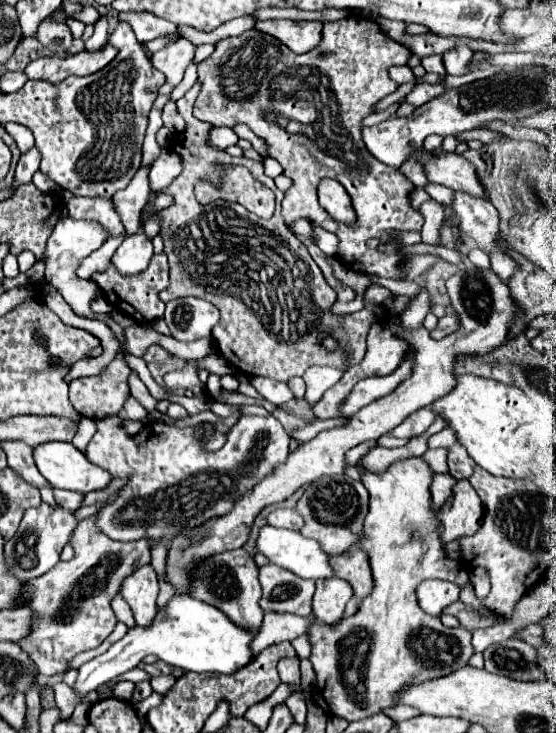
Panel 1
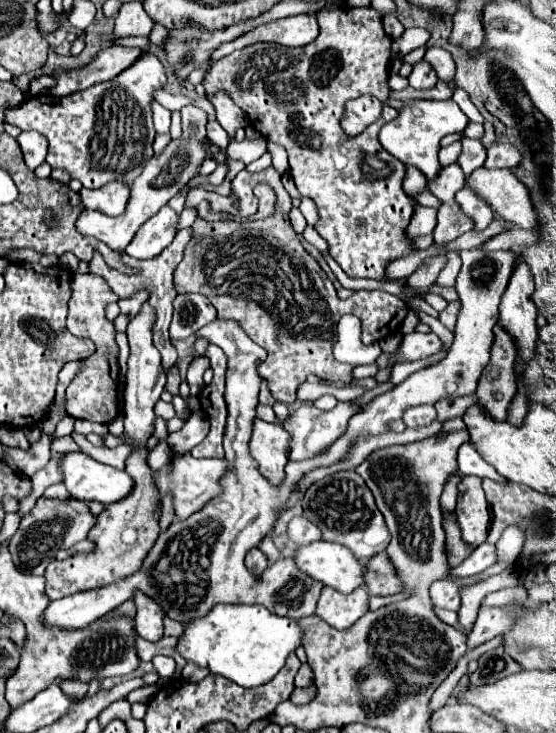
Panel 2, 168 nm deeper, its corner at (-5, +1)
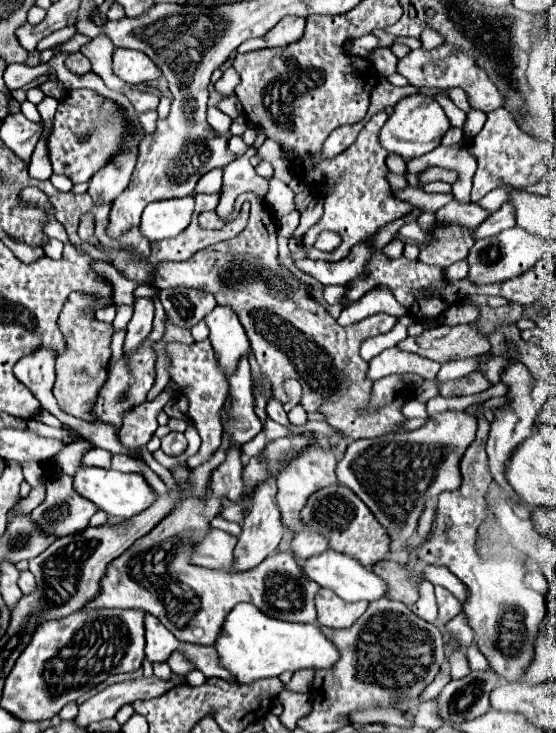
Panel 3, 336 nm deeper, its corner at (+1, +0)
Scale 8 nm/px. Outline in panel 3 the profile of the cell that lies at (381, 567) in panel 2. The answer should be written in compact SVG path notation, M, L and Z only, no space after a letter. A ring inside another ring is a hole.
M381 560L371 570L387 582L387 598L399 600L403 604L413 604L419 598L417 594L417 582L421 578L419 572L415 572L415 582L411 582L405 566L393 560Z

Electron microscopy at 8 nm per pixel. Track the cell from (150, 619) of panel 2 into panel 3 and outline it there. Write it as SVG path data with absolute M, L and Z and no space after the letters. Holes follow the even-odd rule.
M145 614L145 654L149 662L165 662L173 650L177 650L179 640L153 616Z

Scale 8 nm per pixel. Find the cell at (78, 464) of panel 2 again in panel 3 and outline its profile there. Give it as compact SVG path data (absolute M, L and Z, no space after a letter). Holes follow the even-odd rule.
M79 466L73 476L73 488L77 490L79 496L91 500L99 510L119 520L143 512L157 498L141 474L125 474L125 472L115 472L111 468L97 468L97 466Z

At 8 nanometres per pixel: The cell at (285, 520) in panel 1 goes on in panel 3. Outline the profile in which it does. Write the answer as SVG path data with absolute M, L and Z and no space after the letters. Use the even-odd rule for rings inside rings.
M303 528L299 532L293 534L291 538L291 550L293 554L297 554L299 558L309 558L317 552L323 552L327 548L327 542L325 542L325 536L309 530L309 528Z

